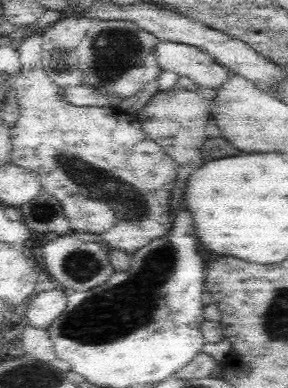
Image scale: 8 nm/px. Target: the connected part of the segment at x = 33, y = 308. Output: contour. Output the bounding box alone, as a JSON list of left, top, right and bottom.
[26,290,66,329]

